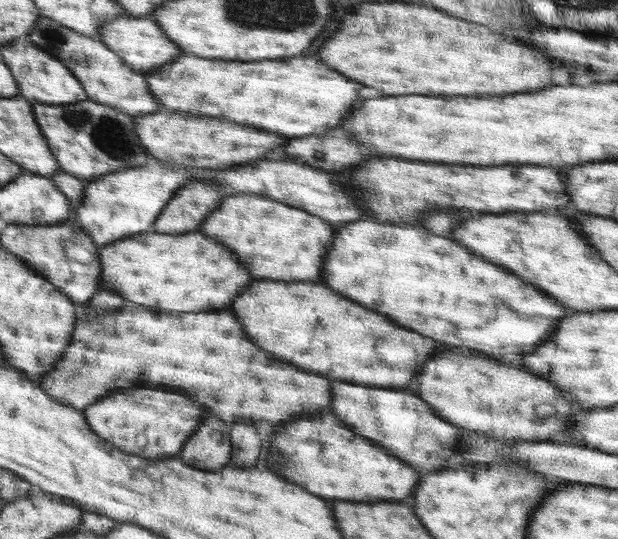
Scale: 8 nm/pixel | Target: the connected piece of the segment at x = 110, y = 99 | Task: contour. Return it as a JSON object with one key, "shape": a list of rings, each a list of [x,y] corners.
{"shape":[[[44,16],[38,19],[34,29],[25,37],[48,54],[54,55],[54,58],[61,60],[66,67],[70,67],[70,71],[81,80],[90,100],[126,111],[130,115],[150,115],[163,109],[150,92],[148,80],[144,78],[143,73],[124,63],[124,60],[101,40],[80,35],[78,31],[66,29],[62,27],[62,23],[56,23],[56,20]]]}

